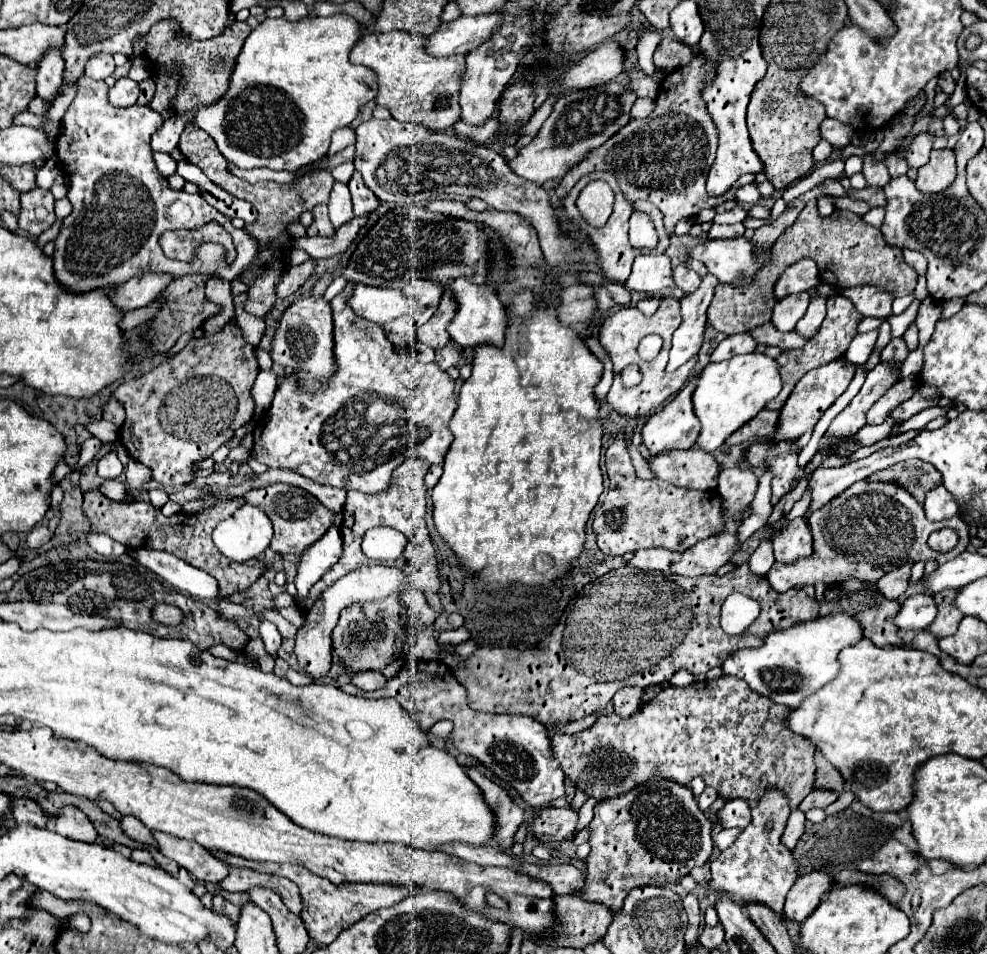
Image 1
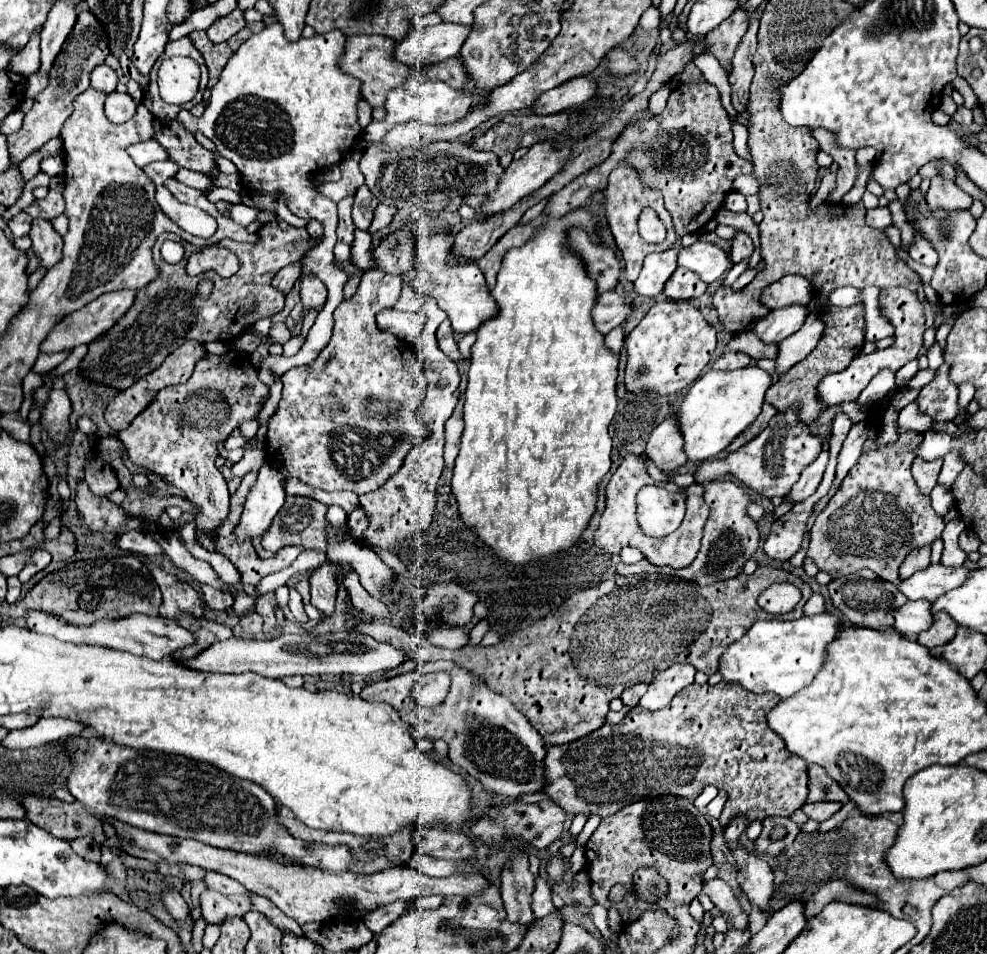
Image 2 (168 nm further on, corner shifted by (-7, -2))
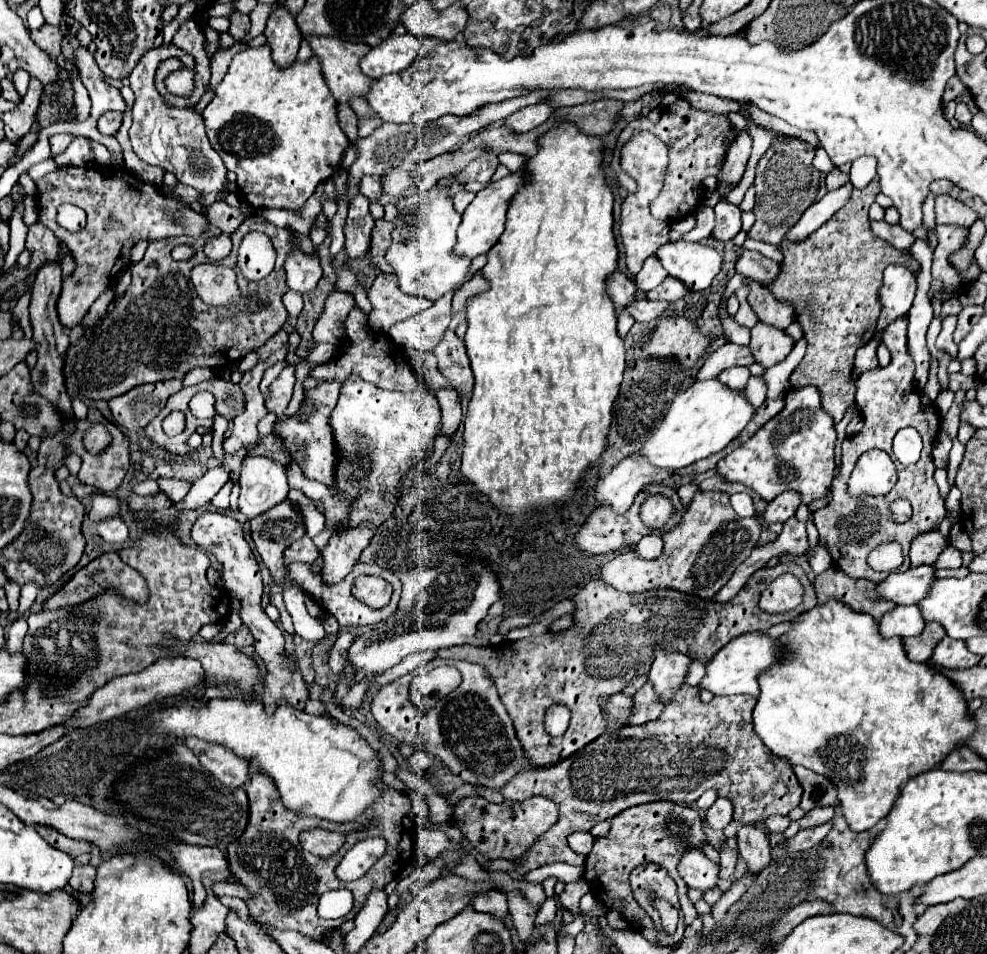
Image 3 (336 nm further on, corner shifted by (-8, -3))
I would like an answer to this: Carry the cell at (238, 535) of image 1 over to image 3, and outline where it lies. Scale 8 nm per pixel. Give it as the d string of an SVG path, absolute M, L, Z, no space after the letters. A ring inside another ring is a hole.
M244 456L240 482L240 512L248 518L280 504L288 494L286 468L270 456Z

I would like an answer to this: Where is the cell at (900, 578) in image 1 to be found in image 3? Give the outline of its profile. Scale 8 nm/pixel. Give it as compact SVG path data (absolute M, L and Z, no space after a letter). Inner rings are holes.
M938 528L918 534L910 544L912 568L922 566L922 564L934 564L944 548L948 548L948 540L946 540L946 536L940 534Z

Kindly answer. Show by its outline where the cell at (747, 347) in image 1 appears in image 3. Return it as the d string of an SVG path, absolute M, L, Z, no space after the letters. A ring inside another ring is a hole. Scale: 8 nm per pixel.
M728 368L726 372L722 372L722 376L718 376L718 380L722 380L722 384L728 386L730 390L736 390L736 388L744 390L748 378L750 378L748 368Z

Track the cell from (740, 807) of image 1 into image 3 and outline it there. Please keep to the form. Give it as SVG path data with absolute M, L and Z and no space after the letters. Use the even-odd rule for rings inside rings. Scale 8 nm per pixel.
M742 826L738 832L738 852L748 864L748 872L756 874L770 864L768 832L760 826Z

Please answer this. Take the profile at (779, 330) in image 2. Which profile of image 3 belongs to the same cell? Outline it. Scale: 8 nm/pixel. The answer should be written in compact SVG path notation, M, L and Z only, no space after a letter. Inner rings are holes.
M756 324L752 330L750 330L750 352L756 360L756 364L760 364L762 368L770 368L778 362L782 362L794 342L790 336L786 336L784 332L778 332L778 328L768 328L766 324Z

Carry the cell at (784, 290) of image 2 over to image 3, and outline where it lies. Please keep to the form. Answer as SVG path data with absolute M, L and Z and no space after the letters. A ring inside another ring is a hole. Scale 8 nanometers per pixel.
M746 278L744 284L750 288L748 302L760 322L770 324L778 330L784 330L794 322L794 310L790 308L790 304L780 304L780 301L774 300L770 290L760 284L754 284L754 280L750 278Z

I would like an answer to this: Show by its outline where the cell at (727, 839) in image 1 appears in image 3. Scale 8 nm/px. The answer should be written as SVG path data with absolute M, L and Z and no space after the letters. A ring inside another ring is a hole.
M772 816L770 820L766 820L766 828L770 832L784 832L790 826L790 818L788 816Z

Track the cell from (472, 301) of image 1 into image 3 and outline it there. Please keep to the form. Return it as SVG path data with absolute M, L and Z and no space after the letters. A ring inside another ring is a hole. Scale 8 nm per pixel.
M434 186L430 188L422 202L420 202L420 214L418 206L414 204L414 196L402 196L398 202L398 216L392 220L392 242L386 250L386 262L392 264L400 288L406 294L424 296L428 300L438 300L446 292L454 290L456 284L464 282L470 260L462 260L460 256L452 254L456 230L462 222L462 216L454 210L452 198L448 196L448 188Z

